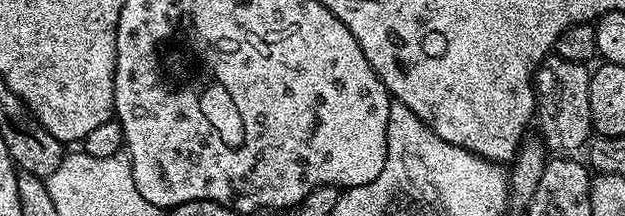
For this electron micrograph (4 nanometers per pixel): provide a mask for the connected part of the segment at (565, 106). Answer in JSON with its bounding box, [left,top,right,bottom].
[533,57,593,153]

